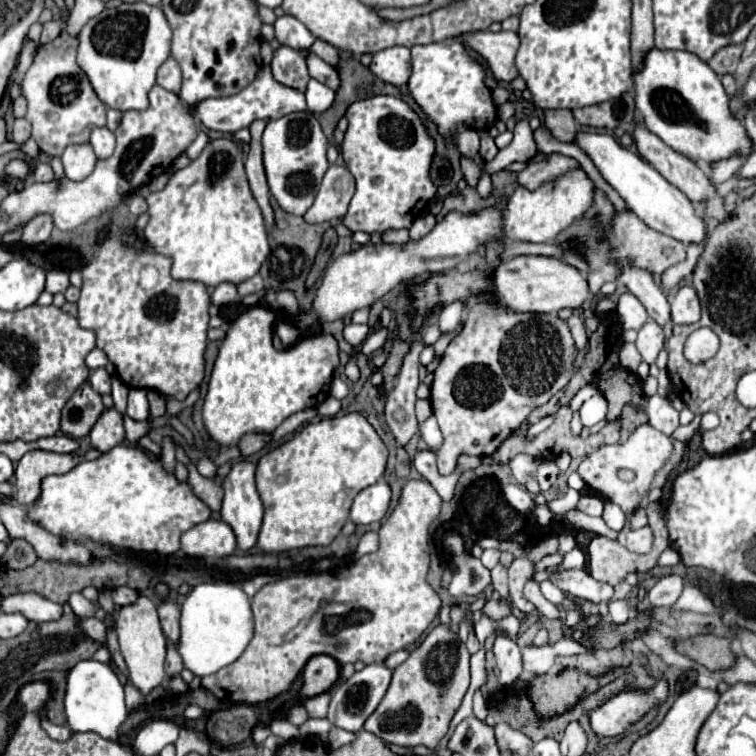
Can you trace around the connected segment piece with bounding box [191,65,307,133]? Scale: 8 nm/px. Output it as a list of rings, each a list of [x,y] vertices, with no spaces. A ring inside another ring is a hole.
[[[267,65],[259,69],[255,81],[247,85],[243,91],[239,91],[239,95],[231,95],[223,99],[203,99],[203,103],[197,103],[191,109],[191,113],[201,121],[201,125],[205,125],[211,131],[221,131],[221,133],[235,133],[243,127],[249,127],[255,119],[265,119],[265,121],[279,119],[295,111],[307,111],[305,95],[291,87],[283,87],[279,81],[275,81]]]

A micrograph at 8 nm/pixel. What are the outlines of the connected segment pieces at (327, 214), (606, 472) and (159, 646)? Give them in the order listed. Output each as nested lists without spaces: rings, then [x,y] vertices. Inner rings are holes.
[[[331,165],[323,177],[315,203],[305,213],[305,221],[325,223],[325,221],[341,219],[347,213],[353,193],[355,193],[355,179],[347,171],[347,167]]]
[[[643,425],[639,427],[625,443],[616,445],[604,445],[601,449],[593,451],[591,455],[587,455],[581,465],[577,467],[577,473],[583,477],[583,481],[593,489],[597,491],[601,497],[609,499],[611,503],[619,505],[623,509],[623,513],[627,517],[631,517],[639,505],[641,505],[641,499],[643,495],[647,493],[651,481],[653,481],[653,475],[655,471],[659,471],[669,455],[673,453],[673,439],[663,435],[661,431],[653,429],[651,425]],[[617,469],[629,469],[635,473],[635,479],[633,481],[623,481],[619,475],[617,475]]]
[[[139,595],[139,599],[133,605],[121,607],[121,611],[117,613],[117,635],[119,635],[121,655],[125,659],[131,685],[137,687],[141,695],[149,695],[165,679],[165,669],[163,669],[165,637],[163,637],[163,629],[159,625],[157,605],[149,597]]]

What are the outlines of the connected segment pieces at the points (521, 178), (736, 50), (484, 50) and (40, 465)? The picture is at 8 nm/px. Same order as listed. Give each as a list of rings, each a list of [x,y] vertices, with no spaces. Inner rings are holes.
[[[549,153],[541,161],[531,161],[521,173],[517,173],[517,183],[529,191],[539,189],[543,183],[555,181],[559,175],[565,175],[571,169],[579,169],[581,165],[573,157],[565,157],[561,153]]]
[[[727,45],[723,49],[719,49],[711,59],[709,59],[709,67],[717,73],[717,75],[727,75],[727,73],[735,73],[735,67],[741,59],[741,51],[743,45]]]
[[[477,31],[463,35],[463,43],[483,55],[497,81],[511,83],[519,71],[515,67],[515,55],[519,49],[519,35],[513,31]]]
[[[33,449],[27,451],[17,467],[15,467],[15,485],[17,485],[17,495],[15,499],[23,505],[31,505],[41,491],[41,479],[53,473],[67,473],[79,463],[77,453],[51,453],[51,451],[41,451]]]

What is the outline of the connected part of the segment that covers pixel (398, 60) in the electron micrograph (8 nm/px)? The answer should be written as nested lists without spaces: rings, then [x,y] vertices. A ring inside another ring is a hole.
[[[389,47],[373,55],[369,69],[385,83],[405,85],[411,77],[411,51],[407,47]]]

